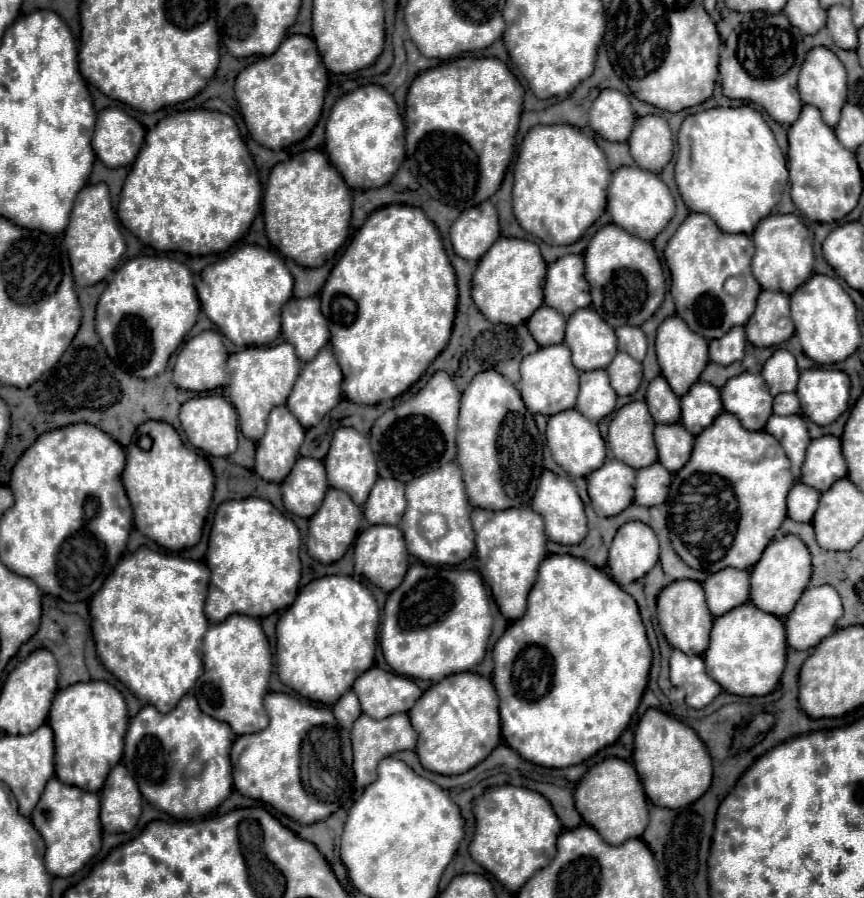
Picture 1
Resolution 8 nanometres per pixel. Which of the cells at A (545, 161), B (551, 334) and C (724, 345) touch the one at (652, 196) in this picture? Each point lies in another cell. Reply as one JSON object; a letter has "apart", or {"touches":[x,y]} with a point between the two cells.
{"A":{"touches":[607,190]},"B":"apart","C":"apart"}

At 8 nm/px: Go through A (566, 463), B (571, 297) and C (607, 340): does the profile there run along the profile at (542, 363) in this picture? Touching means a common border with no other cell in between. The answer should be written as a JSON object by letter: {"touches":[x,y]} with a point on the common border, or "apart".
{"A":{"touches":[562,411]},"B":"apart","C":{"touches":[571,356]}}

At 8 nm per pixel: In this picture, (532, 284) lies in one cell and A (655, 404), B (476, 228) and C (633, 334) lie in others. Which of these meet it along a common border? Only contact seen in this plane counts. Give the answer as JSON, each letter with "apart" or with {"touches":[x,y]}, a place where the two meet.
{"A":"apart","B":{"touches":[487,249]},"C":"apart"}

